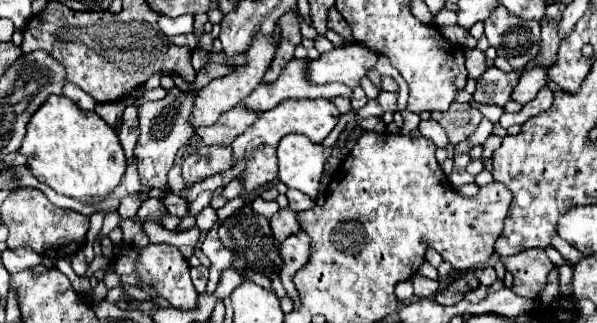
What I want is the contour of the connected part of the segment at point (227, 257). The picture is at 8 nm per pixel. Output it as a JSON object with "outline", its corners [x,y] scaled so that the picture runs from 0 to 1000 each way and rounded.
{"outline":[[[362,684],[362,697],[345,721],[345,740],[338,752],[338,777],[342,789],[355,808],[355,827],[350,830],[350,867],[345,885],[347,907],[357,907],[365,882],[365,858],[372,845],[372,833],[385,827],[385,808],[392,802],[392,783],[385,783],[372,746],[365,740],[365,703],[369,684]]]}

